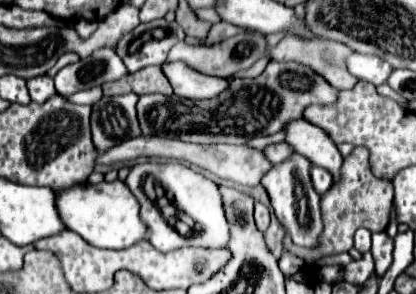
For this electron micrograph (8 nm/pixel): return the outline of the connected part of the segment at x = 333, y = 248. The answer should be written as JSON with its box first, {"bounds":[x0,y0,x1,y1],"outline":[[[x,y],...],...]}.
{"bounds":[284,147,394,277],"outline":[[[356,147],[342,165],[340,171],[340,181],[332,185],[328,193],[320,197],[320,207],[322,207],[322,221],[324,221],[324,233],[320,235],[320,245],[312,249],[300,249],[298,245],[292,245],[292,239],[284,235],[284,251],[300,257],[304,261],[304,269],[308,277],[316,277],[318,273],[318,261],[328,255],[338,255],[346,253],[352,249],[352,237],[358,227],[367,227],[371,232],[384,231],[388,223],[388,213],[392,207],[394,199],[394,189],[390,181],[378,179],[372,175],[370,165],[368,165],[368,153],[364,147]]]}

